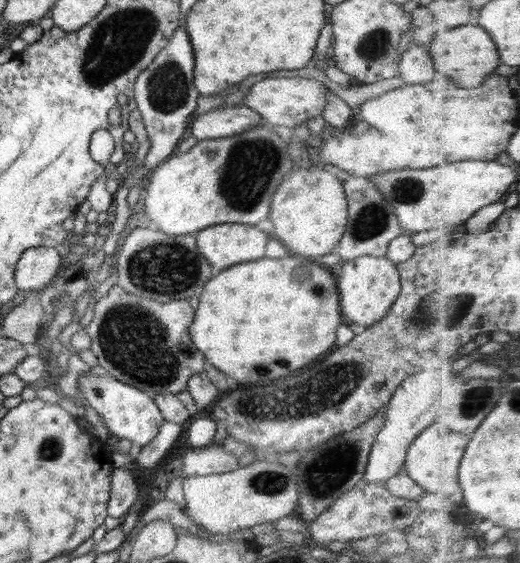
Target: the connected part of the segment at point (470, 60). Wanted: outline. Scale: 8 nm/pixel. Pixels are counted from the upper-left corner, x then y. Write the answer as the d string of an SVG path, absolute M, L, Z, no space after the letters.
M471 24L452 28L449 32L436 33L429 45L429 56L433 61L433 70L437 74L449 74L451 80L465 88L479 88L485 80L489 80L487 74L497 72L503 64L500 48L494 36L483 26Z

